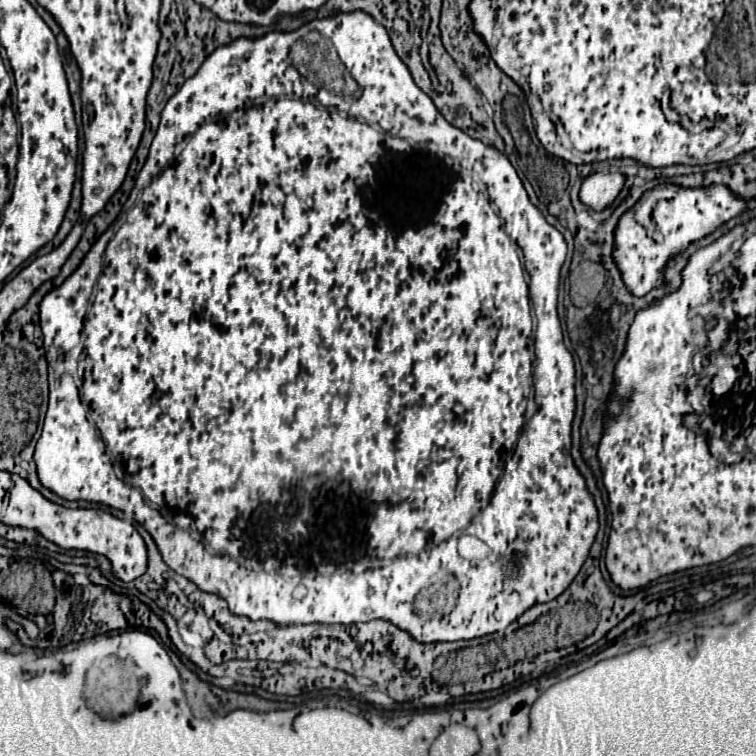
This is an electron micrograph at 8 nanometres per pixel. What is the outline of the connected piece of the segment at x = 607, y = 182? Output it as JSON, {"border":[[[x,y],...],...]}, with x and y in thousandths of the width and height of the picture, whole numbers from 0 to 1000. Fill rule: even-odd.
{"border":[[[788,226],[772,237],[767,247],[767,266],[783,279],[807,274],[825,250],[828,231],[823,226]]]}

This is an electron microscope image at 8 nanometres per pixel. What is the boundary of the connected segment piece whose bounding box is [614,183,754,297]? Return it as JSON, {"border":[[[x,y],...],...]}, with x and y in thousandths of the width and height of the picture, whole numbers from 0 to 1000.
{"border":[[[880,242],[852,255],[835,276],[836,282],[828,282],[820,290],[815,303],[812,343],[817,356],[823,356],[823,369],[828,372],[833,388],[849,393],[860,382],[870,380],[876,374],[876,356],[886,337],[905,332],[910,321],[934,313],[950,298],[989,274],[997,274],[997,266],[987,269],[974,263],[958,245],[939,245],[934,250],[902,250]]]}

